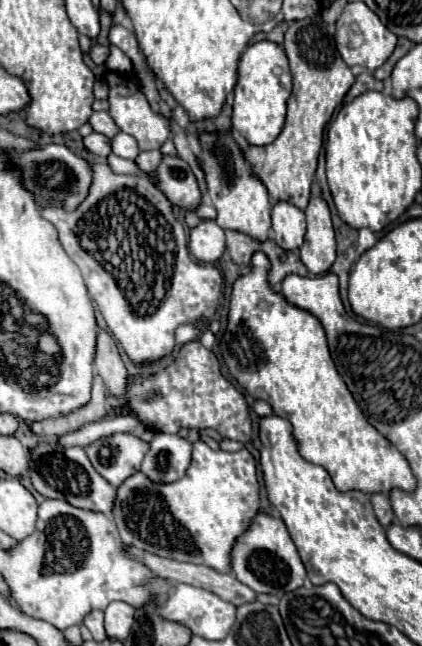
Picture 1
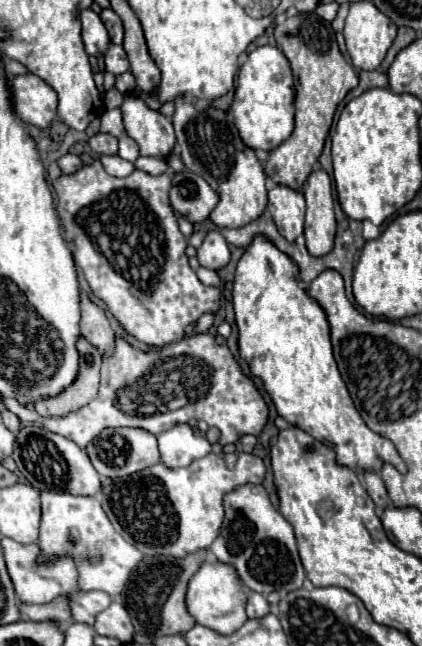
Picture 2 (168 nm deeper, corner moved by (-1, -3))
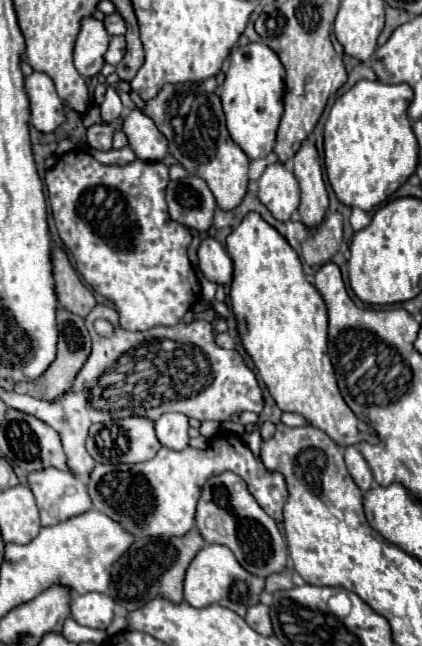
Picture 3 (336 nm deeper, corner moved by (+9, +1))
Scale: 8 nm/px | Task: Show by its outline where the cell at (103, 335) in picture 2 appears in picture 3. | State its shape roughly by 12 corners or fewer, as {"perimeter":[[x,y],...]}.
{"perimeter":[[54,248],[54,280],[60,306],[88,316],[96,306],[60,248]]}

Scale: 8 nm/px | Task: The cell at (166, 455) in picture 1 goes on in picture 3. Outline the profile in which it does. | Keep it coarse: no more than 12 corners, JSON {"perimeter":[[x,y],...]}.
{"perimeter":[[178,412],[156,420],[156,438],[168,450],[184,450],[188,418]]}

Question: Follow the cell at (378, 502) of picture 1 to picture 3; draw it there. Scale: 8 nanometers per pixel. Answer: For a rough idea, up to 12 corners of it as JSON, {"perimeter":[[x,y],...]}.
{"perimeter":[[348,446],[344,460],[350,476],[362,492],[374,484],[364,456]]}

